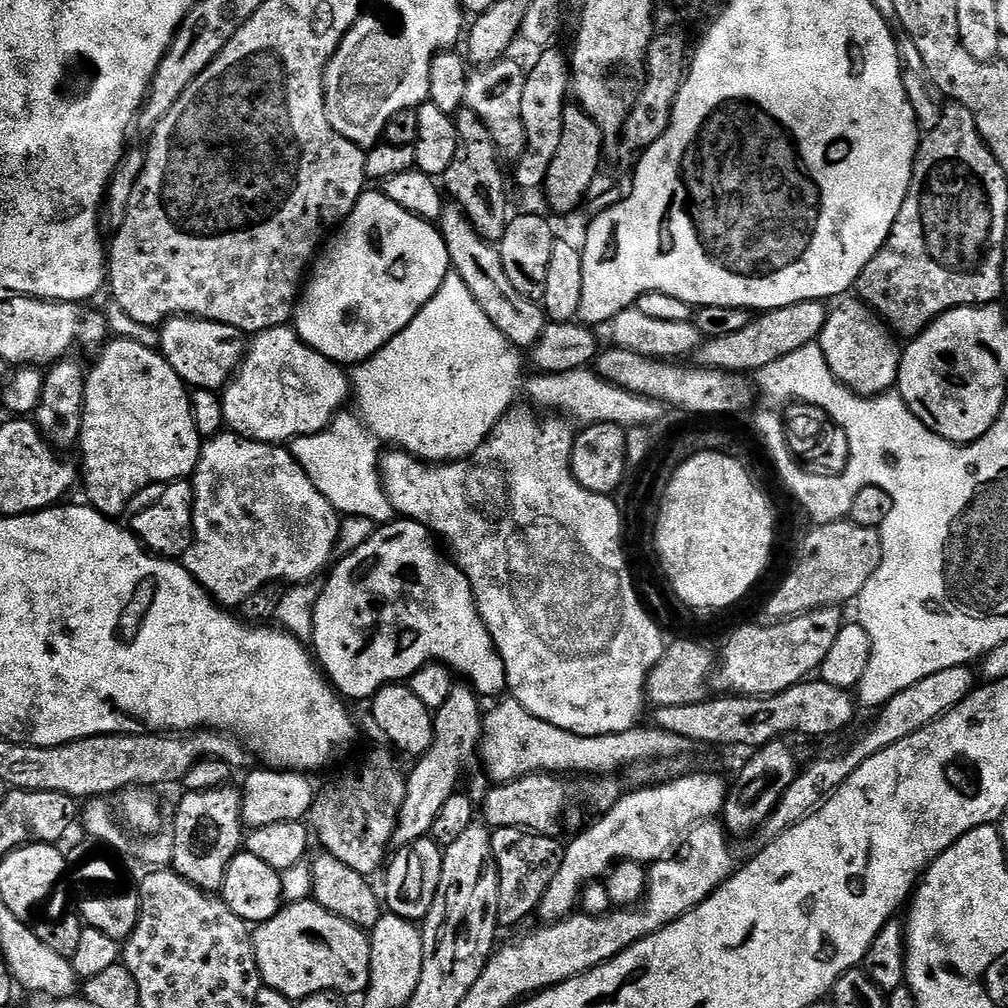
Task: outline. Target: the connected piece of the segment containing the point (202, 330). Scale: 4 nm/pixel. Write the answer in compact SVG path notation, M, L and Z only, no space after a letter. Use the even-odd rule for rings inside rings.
M173 316L164 321L159 334L159 351L192 390L223 389L240 369L250 343L249 337L234 326L226 326L213 320L197 320L195 316Z

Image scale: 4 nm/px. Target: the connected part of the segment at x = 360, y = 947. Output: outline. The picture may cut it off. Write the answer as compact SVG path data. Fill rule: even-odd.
M311 898L297 904L285 903L280 912L274 914L274 918L270 918L265 924L255 925L252 945L263 987L278 990L278 994L282 994L287 1000L295 1002L319 992L338 992L345 998L351 998L356 995L359 997L368 990L372 953L369 933L346 922L346 918L338 918L338 914L330 914L330 910Z

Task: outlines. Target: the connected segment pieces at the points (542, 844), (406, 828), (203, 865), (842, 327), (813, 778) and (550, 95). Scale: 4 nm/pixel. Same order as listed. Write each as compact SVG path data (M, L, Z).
M498 828L492 832L492 849L500 879L496 922L501 929L522 923L531 912L533 915L539 909L542 894L546 894L546 886L554 882L554 874L558 874L558 866L564 857L560 842L523 828Z
M460 682L453 687L450 698L435 709L432 725L434 726L434 742L424 756L415 761L416 764L406 776L406 802L402 802L402 814L398 826L394 830L392 848L399 850L409 848L414 842L425 839L434 826L434 818L442 806L446 806L446 798L457 795L460 775L464 767L477 755L484 734L485 713L480 712L481 697L467 683Z
M236 786L211 788L205 792L184 792L176 817L172 820L171 871L177 872L186 882L198 886L204 892L216 894L226 882L226 870L246 840L246 825L240 819L241 789Z
M843 297L837 304L837 308L829 311L818 341L831 372L836 380L865 398L891 391L897 385L900 374L901 353L893 345L895 337L876 313L857 297Z
M959 664L950 666L950 670L938 670L938 674L930 674L930 678L914 682L914 686L902 690L902 694L894 694L894 698L890 698L890 702L886 702L884 707L879 709L877 716L880 717L873 722L872 729L849 752L844 752L841 756L824 756L821 760L814 761L805 772L803 769L796 775L794 782L782 794L778 806L760 829L759 839L762 838L761 841L764 842L777 840L779 836L786 834L786 830L810 818L810 814L821 808L828 801L828 797L842 786L842 782L846 782L846 778L850 778L850 774L854 774L854 770L858 770L858 766L866 762L866 758L902 742L902 738L910 738L918 730L933 724L938 718L954 710L954 706L958 706L958 702L969 696L977 684L977 673L971 667Z
M549 46L539 53L532 68L526 72L526 86L522 90L522 126L526 126L526 150L522 158L515 161L516 184L520 188L543 189L546 174L550 174L550 162L558 154L558 142L562 142L562 118L566 101L564 95L570 92L570 60Z

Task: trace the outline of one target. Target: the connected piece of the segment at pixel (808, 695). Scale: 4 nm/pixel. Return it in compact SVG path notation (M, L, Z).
M809 678L805 680L803 684L795 684L794 686L790 686L790 690L782 690L773 696L734 696L731 694L720 694L715 698L717 700L706 698L702 702L694 702L690 706L662 706L661 708L656 708L655 711L653 711L653 722L651 723L666 734L678 734L678 738L686 738L692 741L693 745L696 746L700 746L700 744L717 744L720 748L748 748L747 750L755 750L761 748L764 744L770 743L771 740L782 740L791 737L791 732L801 732L804 736L832 736L835 732L842 731L843 728L855 718L856 708L858 709L857 701L854 699L851 691L830 686L828 682L819 678Z

